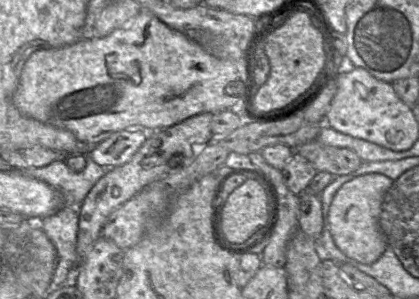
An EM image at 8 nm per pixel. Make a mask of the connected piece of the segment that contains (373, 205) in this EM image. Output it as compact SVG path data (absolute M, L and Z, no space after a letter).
M380 173L357 176L344 183L334 195L329 208L329 230L336 246L349 258L363 264L376 262L388 247L379 216L386 192L392 179Z

